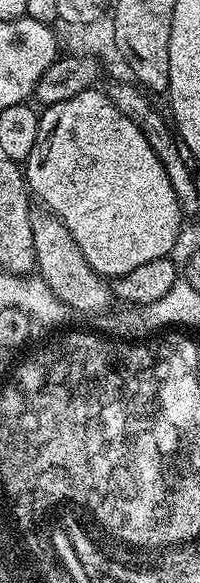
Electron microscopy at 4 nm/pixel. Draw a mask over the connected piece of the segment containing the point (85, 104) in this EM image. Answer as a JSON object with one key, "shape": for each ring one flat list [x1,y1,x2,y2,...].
{"shape":[[94,87,86,89,83,93,65,99,64,102,47,105,41,110,40,132,36,135,36,147,32,147,32,155,24,163,24,172,31,194,46,209,54,213,62,221,64,227,71,232,72,239,80,247,87,263,103,278,113,279,124,276,128,271,136,271,136,267,144,267,144,263,152,263,152,259,170,257,173,254,174,244,178,241,178,232,182,229,184,214,181,203,176,197,176,192,172,189,172,183,169,182,168,175,165,174,165,169,161,165,160,159,157,158,156,151,149,146,145,135,140,131,140,127,132,123,127,115,122,114,112,104,105,92,97,93,97,91,98,89]]}

